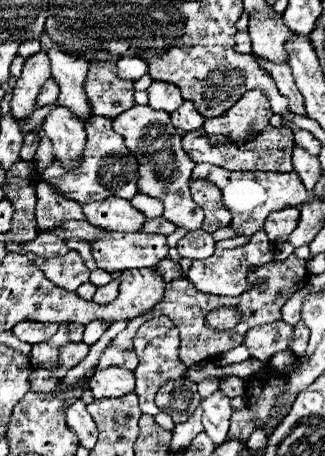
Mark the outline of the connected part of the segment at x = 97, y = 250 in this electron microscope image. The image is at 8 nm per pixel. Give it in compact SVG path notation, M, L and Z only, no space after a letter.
M110 232L104 240L92 244L98 268L108 272L126 268L150 268L168 256L166 236L146 232Z

